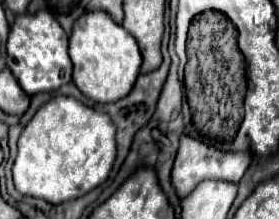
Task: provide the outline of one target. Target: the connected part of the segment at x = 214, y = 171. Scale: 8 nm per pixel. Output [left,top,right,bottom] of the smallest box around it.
[172,133,252,199]

